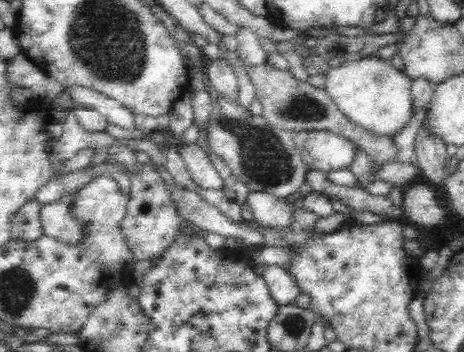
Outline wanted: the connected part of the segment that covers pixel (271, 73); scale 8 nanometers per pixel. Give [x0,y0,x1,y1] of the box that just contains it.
[248,64,394,163]

